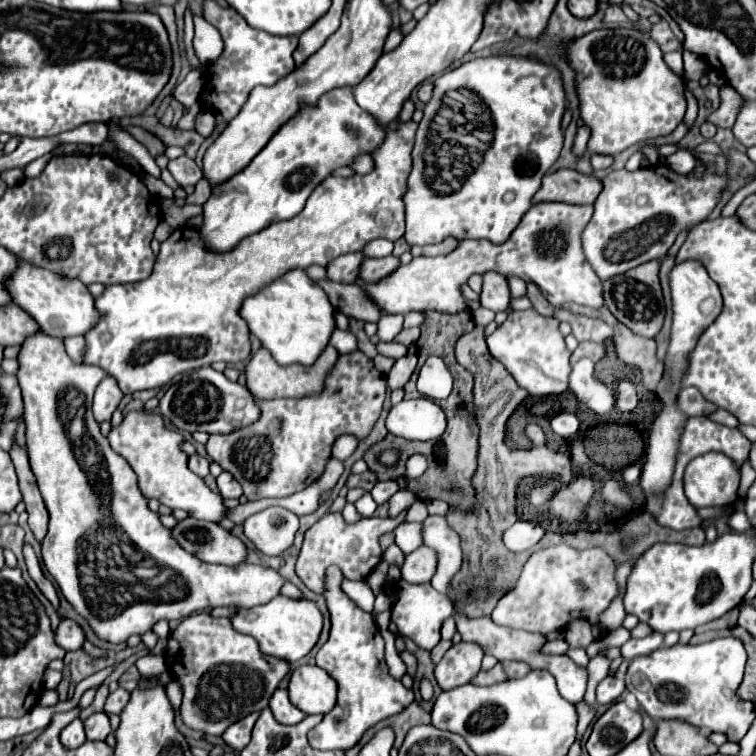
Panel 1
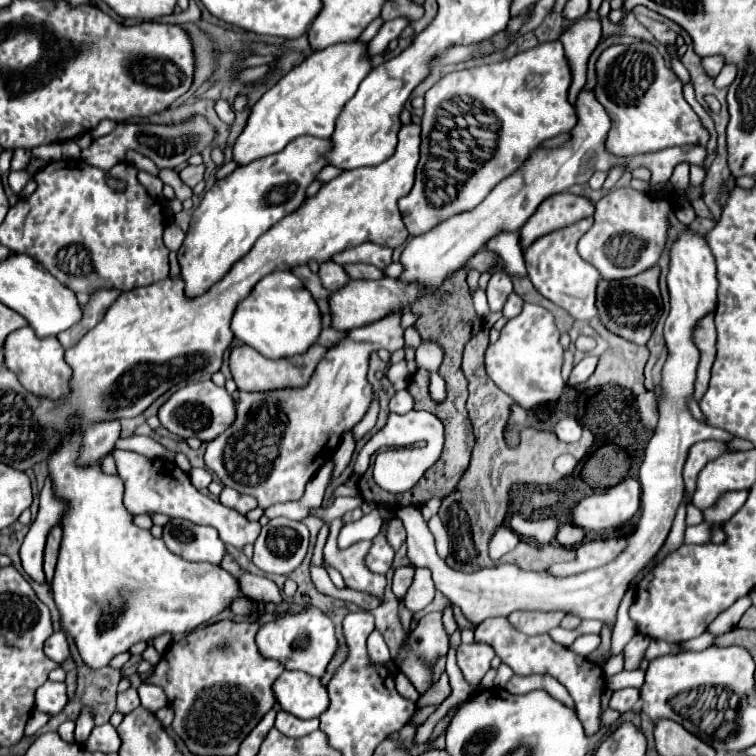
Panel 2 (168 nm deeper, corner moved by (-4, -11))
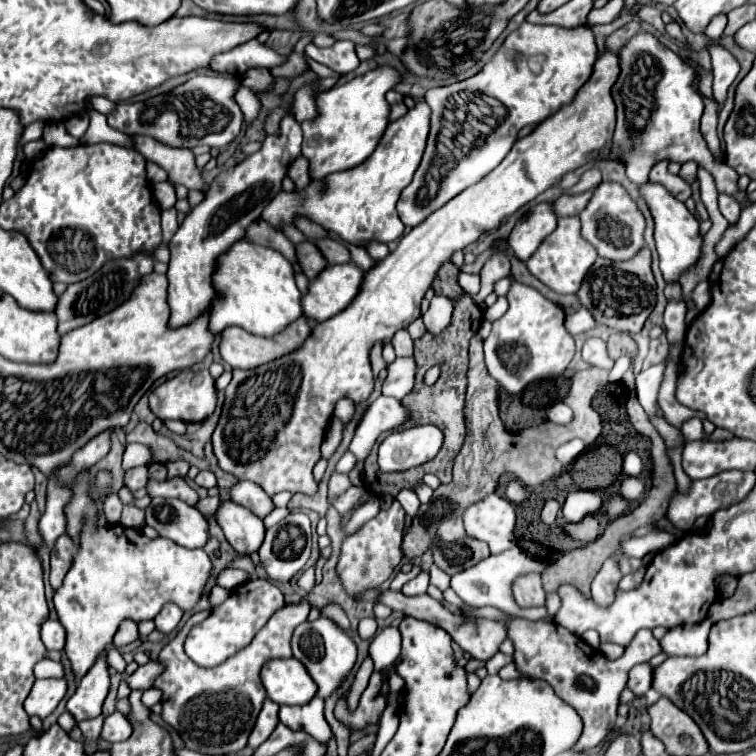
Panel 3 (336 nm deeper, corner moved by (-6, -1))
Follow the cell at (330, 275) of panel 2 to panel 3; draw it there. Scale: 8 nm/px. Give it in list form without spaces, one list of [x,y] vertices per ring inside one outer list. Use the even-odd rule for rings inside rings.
[[[306,241],[302,245],[296,245],[296,253],[298,253],[298,261],[300,261],[302,269],[304,269],[304,275],[310,281],[314,281],[328,267],[328,261],[320,253],[320,249],[310,241]]]

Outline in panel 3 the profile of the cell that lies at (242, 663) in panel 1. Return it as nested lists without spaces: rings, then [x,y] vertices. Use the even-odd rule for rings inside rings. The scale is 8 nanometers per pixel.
[[[302,599],[298,605],[284,605],[256,633],[250,645],[246,645],[234,657],[226,659],[224,663],[212,669],[198,667],[184,653],[184,641],[190,629],[196,623],[204,621],[204,611],[194,613],[178,631],[178,635],[168,645],[164,645],[164,649],[158,655],[158,661],[164,665],[164,671],[162,675],[156,677],[154,687],[162,689],[164,693],[160,701],[164,707],[162,719],[180,733],[188,749],[208,753],[208,755],[226,755],[246,747],[248,735],[266,699],[266,691],[260,681],[260,669],[270,659],[292,655],[290,651],[292,631],[296,629],[296,625],[308,619],[308,613],[310,613],[310,605],[306,599]]]

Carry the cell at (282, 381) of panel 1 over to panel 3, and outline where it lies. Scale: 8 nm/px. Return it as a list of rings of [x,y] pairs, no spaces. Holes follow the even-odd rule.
[[[298,319],[294,321],[286,331],[282,331],[280,335],[272,337],[272,339],[264,339],[258,335],[252,335],[240,327],[228,327],[222,333],[222,343],[220,343],[220,355],[222,359],[232,367],[232,369],[256,369],[258,365],[266,365],[278,357],[284,357],[286,353],[292,353],[294,349],[298,349],[298,345],[302,345],[302,341],[306,341],[306,337],[310,337],[312,329],[306,323],[306,319]]]

